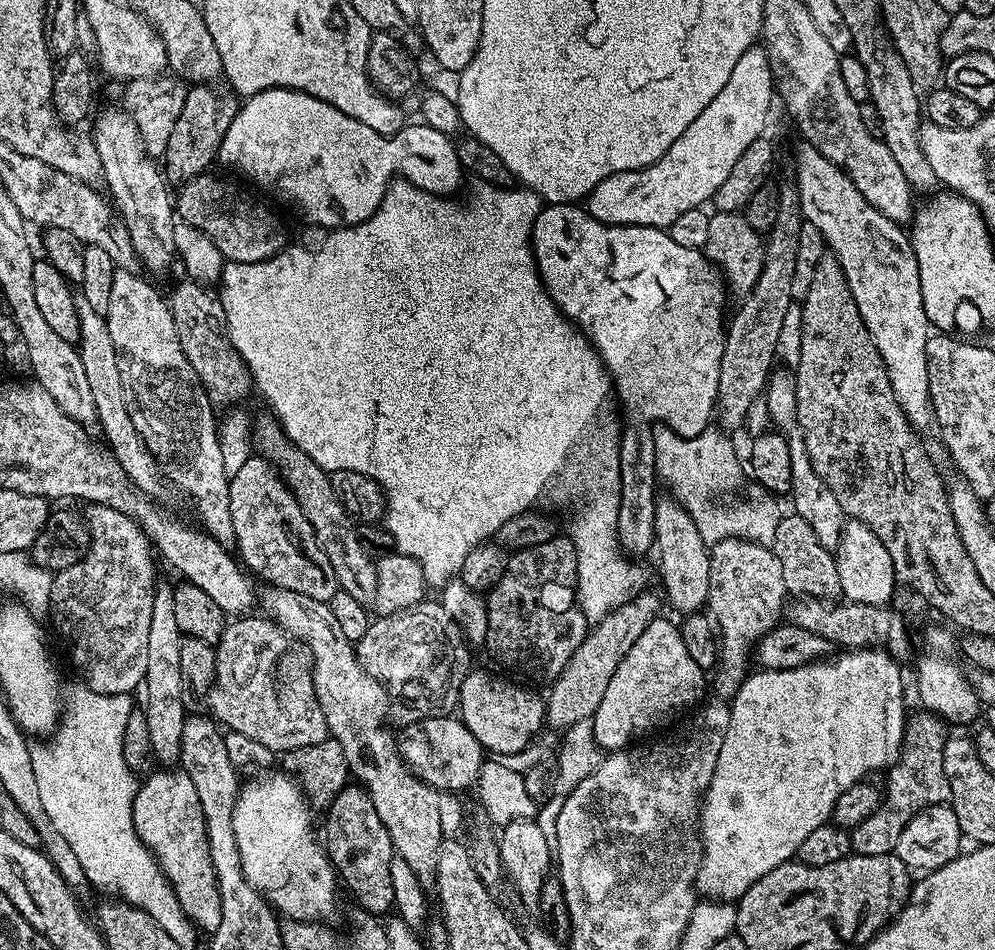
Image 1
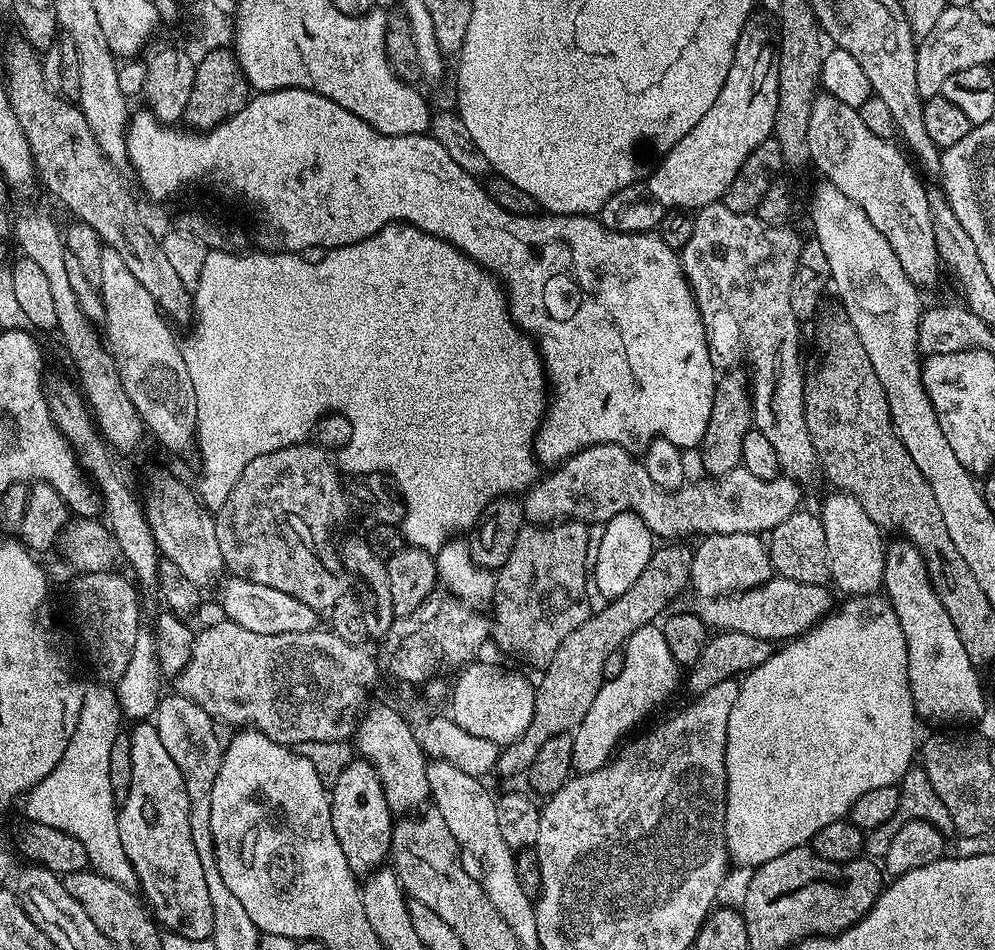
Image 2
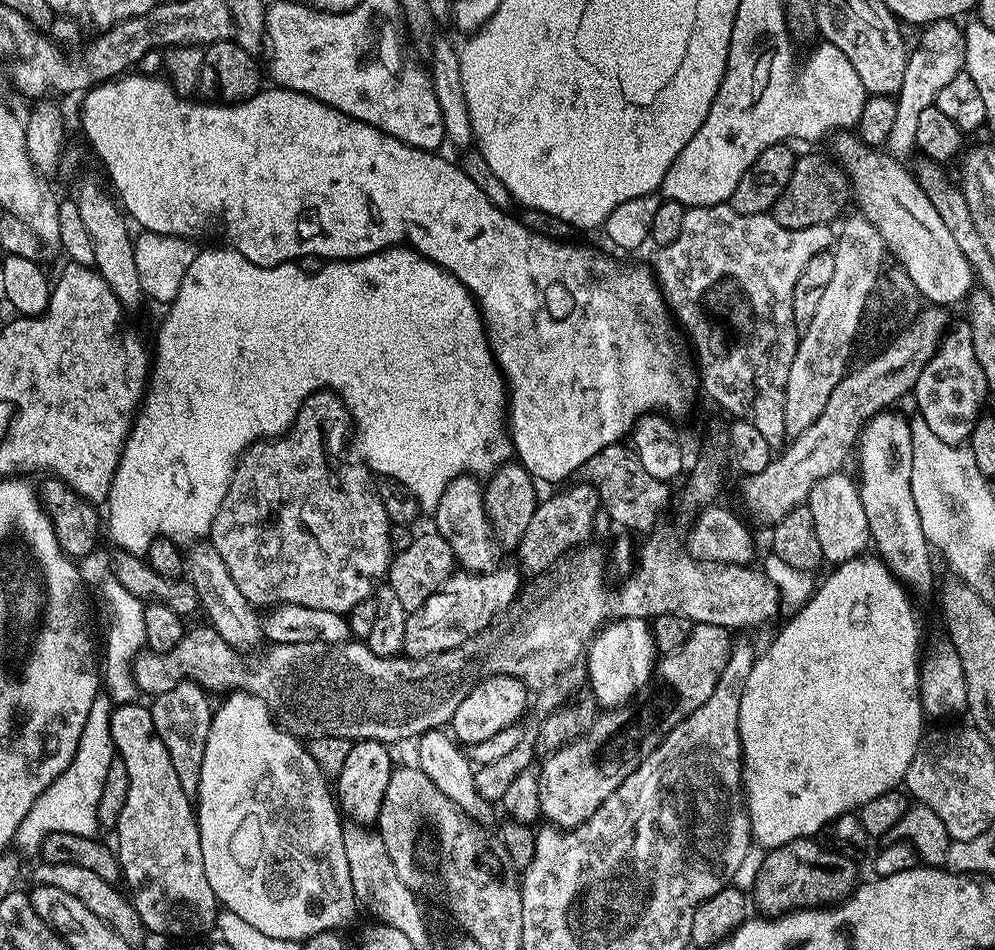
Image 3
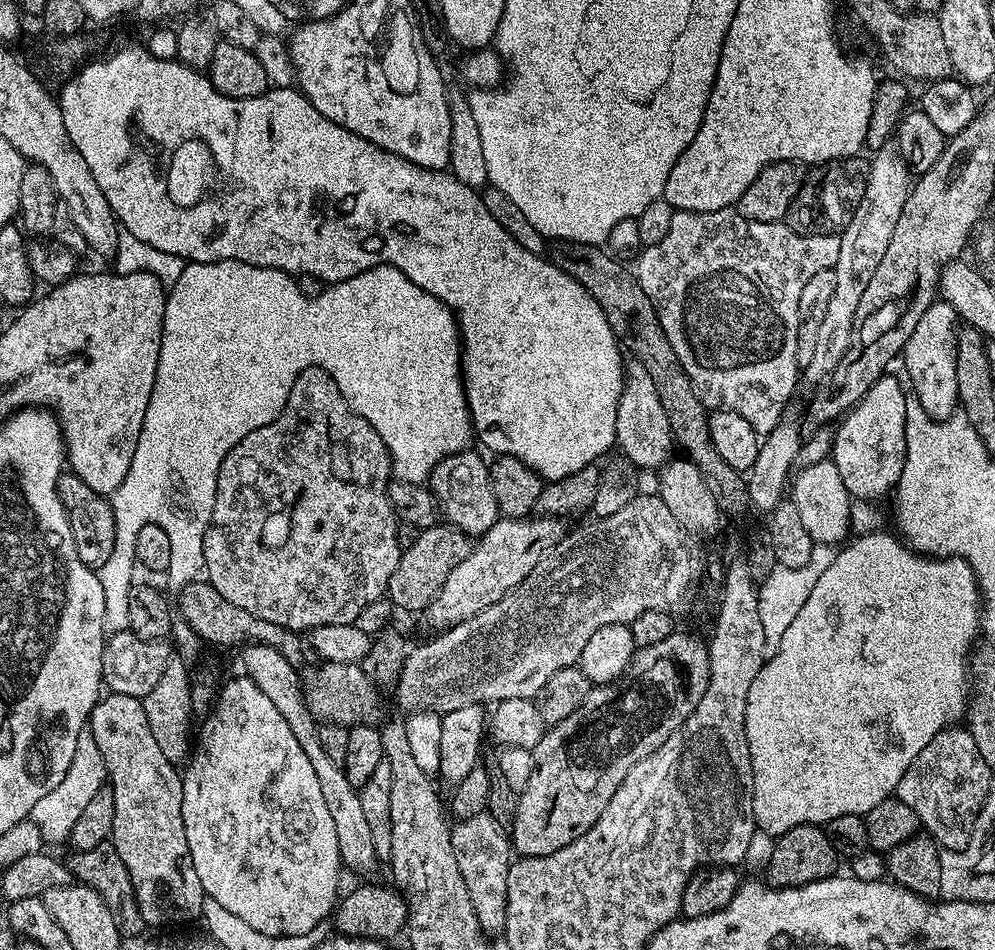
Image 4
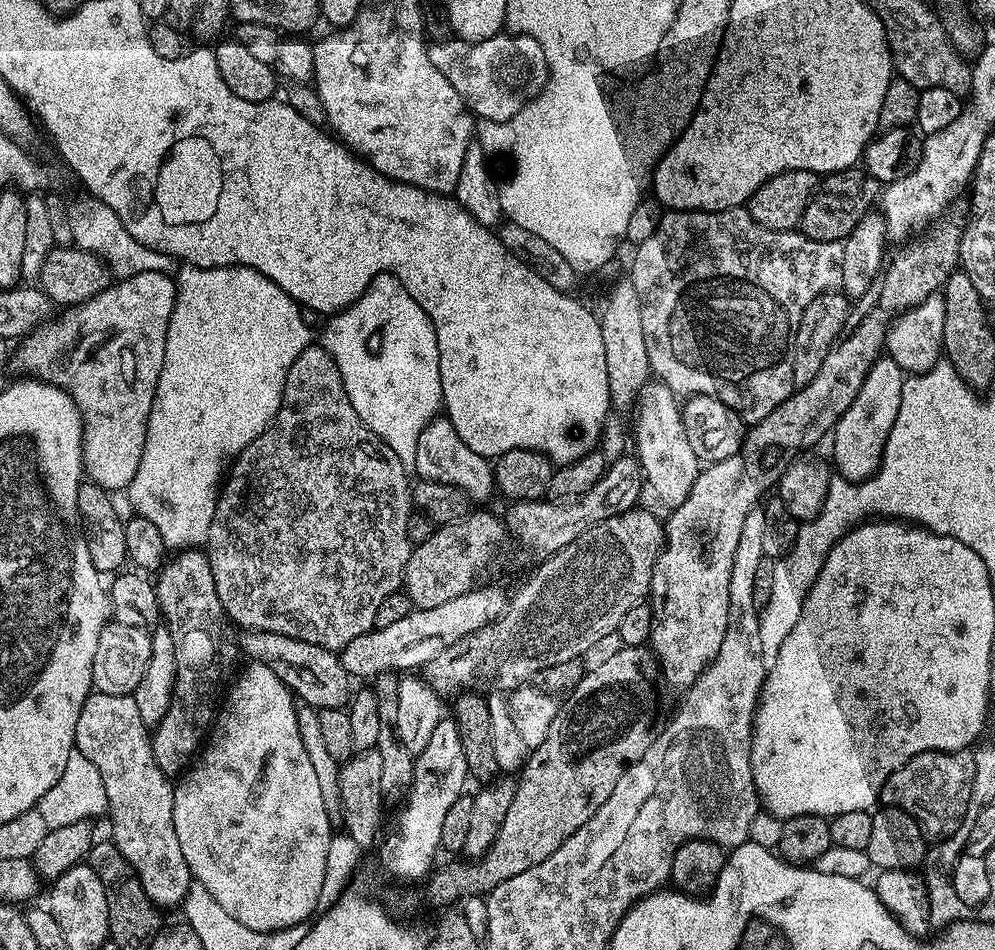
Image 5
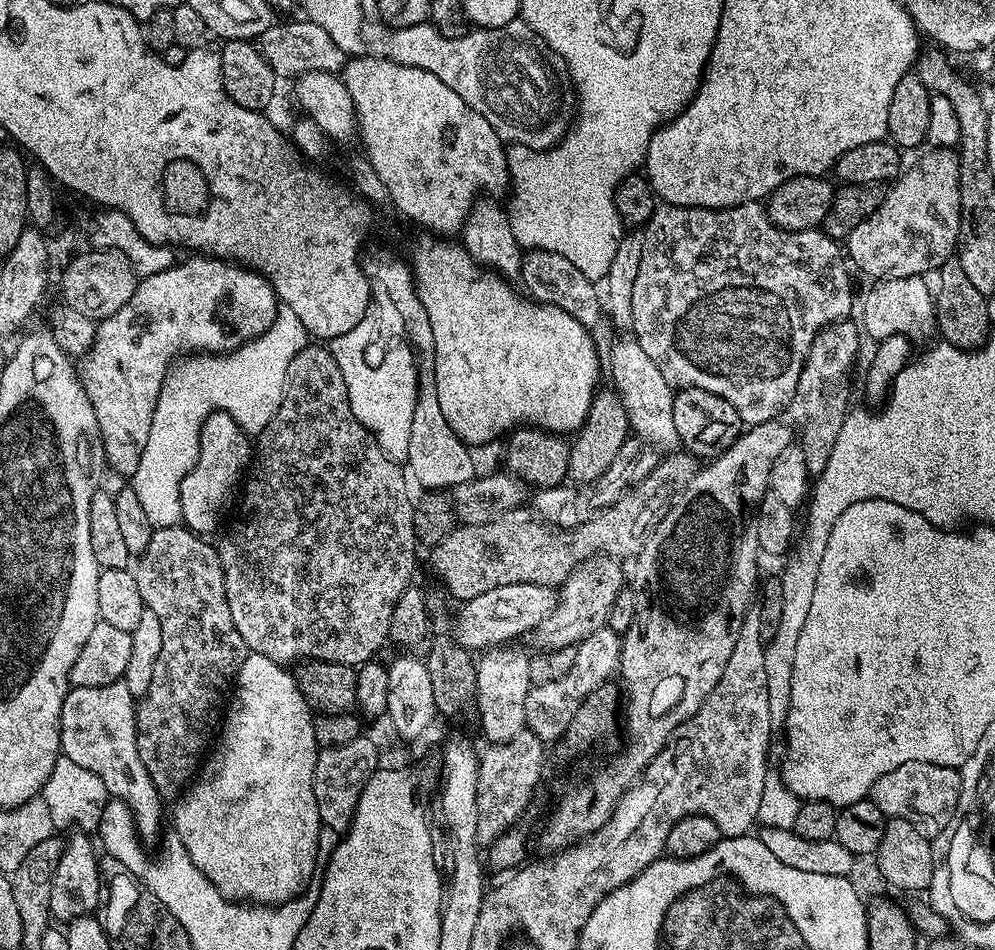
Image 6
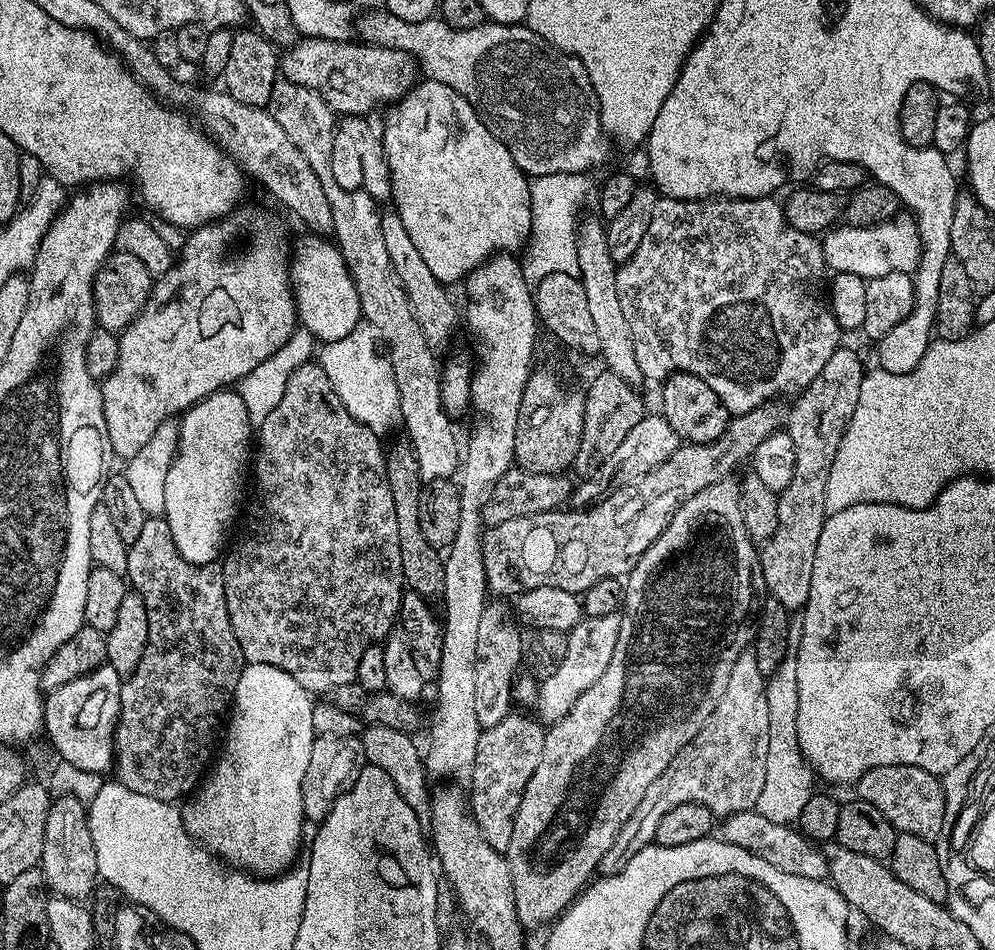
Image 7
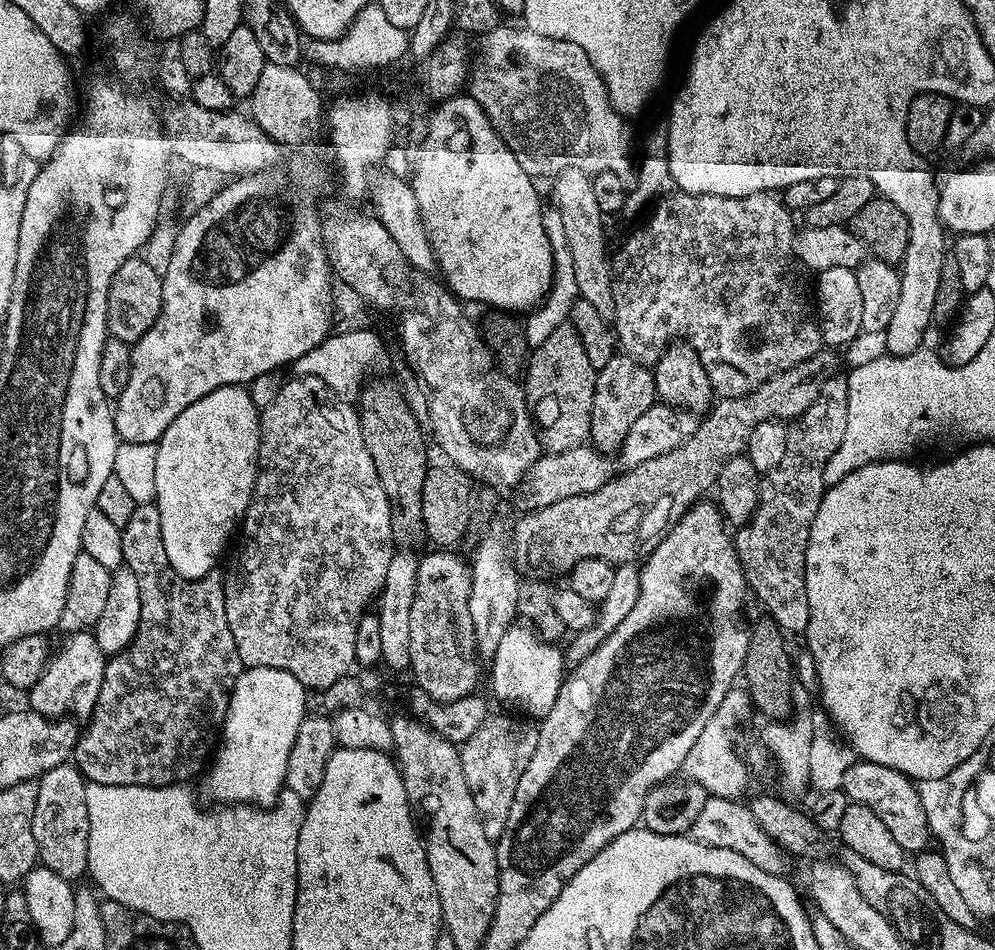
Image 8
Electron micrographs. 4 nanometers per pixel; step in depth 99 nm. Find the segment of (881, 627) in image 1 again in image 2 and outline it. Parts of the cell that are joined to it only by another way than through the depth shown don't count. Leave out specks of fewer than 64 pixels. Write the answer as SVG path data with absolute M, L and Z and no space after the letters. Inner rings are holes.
M776 576L767 580L765 584L759 584L756 588L751 588L745 592L734 592L726 596L714 596L705 599L704 605L698 608L698 615L702 618L702 622L712 630L741 632L763 640L787 642L795 640L796 637L807 632L809 628L813 628L829 612L833 611L834 603L832 604L832 596L827 592L828 590L823 584L812 584L808 580L789 578L788 576Z

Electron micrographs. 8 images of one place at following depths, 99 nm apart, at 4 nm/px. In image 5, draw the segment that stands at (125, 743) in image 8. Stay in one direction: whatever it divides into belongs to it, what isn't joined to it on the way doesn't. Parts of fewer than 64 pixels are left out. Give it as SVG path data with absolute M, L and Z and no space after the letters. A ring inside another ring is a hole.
M180 550L173 556L176 557L173 560L171 557L159 569L160 577L155 577L154 587L163 627L168 628L170 638L174 638L176 677L172 682L172 701L169 703L166 714L151 733L154 762L158 762L160 769L169 778L179 777L201 751L218 715L218 705L237 671L236 659L241 659L242 656L237 637L234 634L232 637L231 630L233 629L230 627L228 617L224 614L222 602L218 598L218 590L214 586L214 574L210 570L207 555L200 550Z

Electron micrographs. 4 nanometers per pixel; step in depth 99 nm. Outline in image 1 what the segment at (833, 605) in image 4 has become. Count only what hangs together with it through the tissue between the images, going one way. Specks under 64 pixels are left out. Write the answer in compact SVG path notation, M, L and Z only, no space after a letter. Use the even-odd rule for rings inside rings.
M871 646L855 650L841 651L837 660L825 658L814 664L803 664L797 668L783 668L782 670L753 671L745 676L742 686L731 697L730 726L726 730L726 739L722 742L722 751L718 754L718 766L714 766L714 778L704 792L700 806L700 840L704 844L704 857L698 870L696 891L717 901L736 902L758 878L770 874L778 866L789 863L795 857L798 846L802 841L818 830L818 826L829 823L834 810L834 802L842 795L842 790L850 790L858 781L871 777L871 772L883 773L896 763L900 757L900 747L904 745L904 726L906 711L904 712L904 676L900 673L901 665L896 657L885 652L883 648Z

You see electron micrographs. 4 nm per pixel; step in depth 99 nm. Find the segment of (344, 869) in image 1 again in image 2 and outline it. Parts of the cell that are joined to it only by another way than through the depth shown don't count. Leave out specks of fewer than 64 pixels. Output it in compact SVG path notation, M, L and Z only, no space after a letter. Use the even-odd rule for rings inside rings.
M353 758L346 766L346 770L342 770L342 774L338 774L338 778L331 781L330 799L332 801L334 838L338 838L338 846L342 846L342 854L346 854L346 862L352 873L357 878L367 877L389 859L392 850L392 826L394 823L392 807L386 802L382 782L378 778L374 766L370 766L370 762L366 762L363 758Z

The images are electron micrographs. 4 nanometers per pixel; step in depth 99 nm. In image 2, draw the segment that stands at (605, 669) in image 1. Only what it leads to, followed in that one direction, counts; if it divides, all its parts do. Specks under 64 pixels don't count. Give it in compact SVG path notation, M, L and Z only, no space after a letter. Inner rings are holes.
M688 546L657 547L642 575L620 595L607 601L597 613L591 613L586 622L572 630L558 648L554 658L537 681L534 713L530 725L514 743L505 745L496 760L495 771L504 776L527 773L539 747L553 736L569 733L577 728L592 706L605 678L604 670L612 654L621 649L632 634L644 625L657 621L664 609L684 588L688 588L694 550Z

